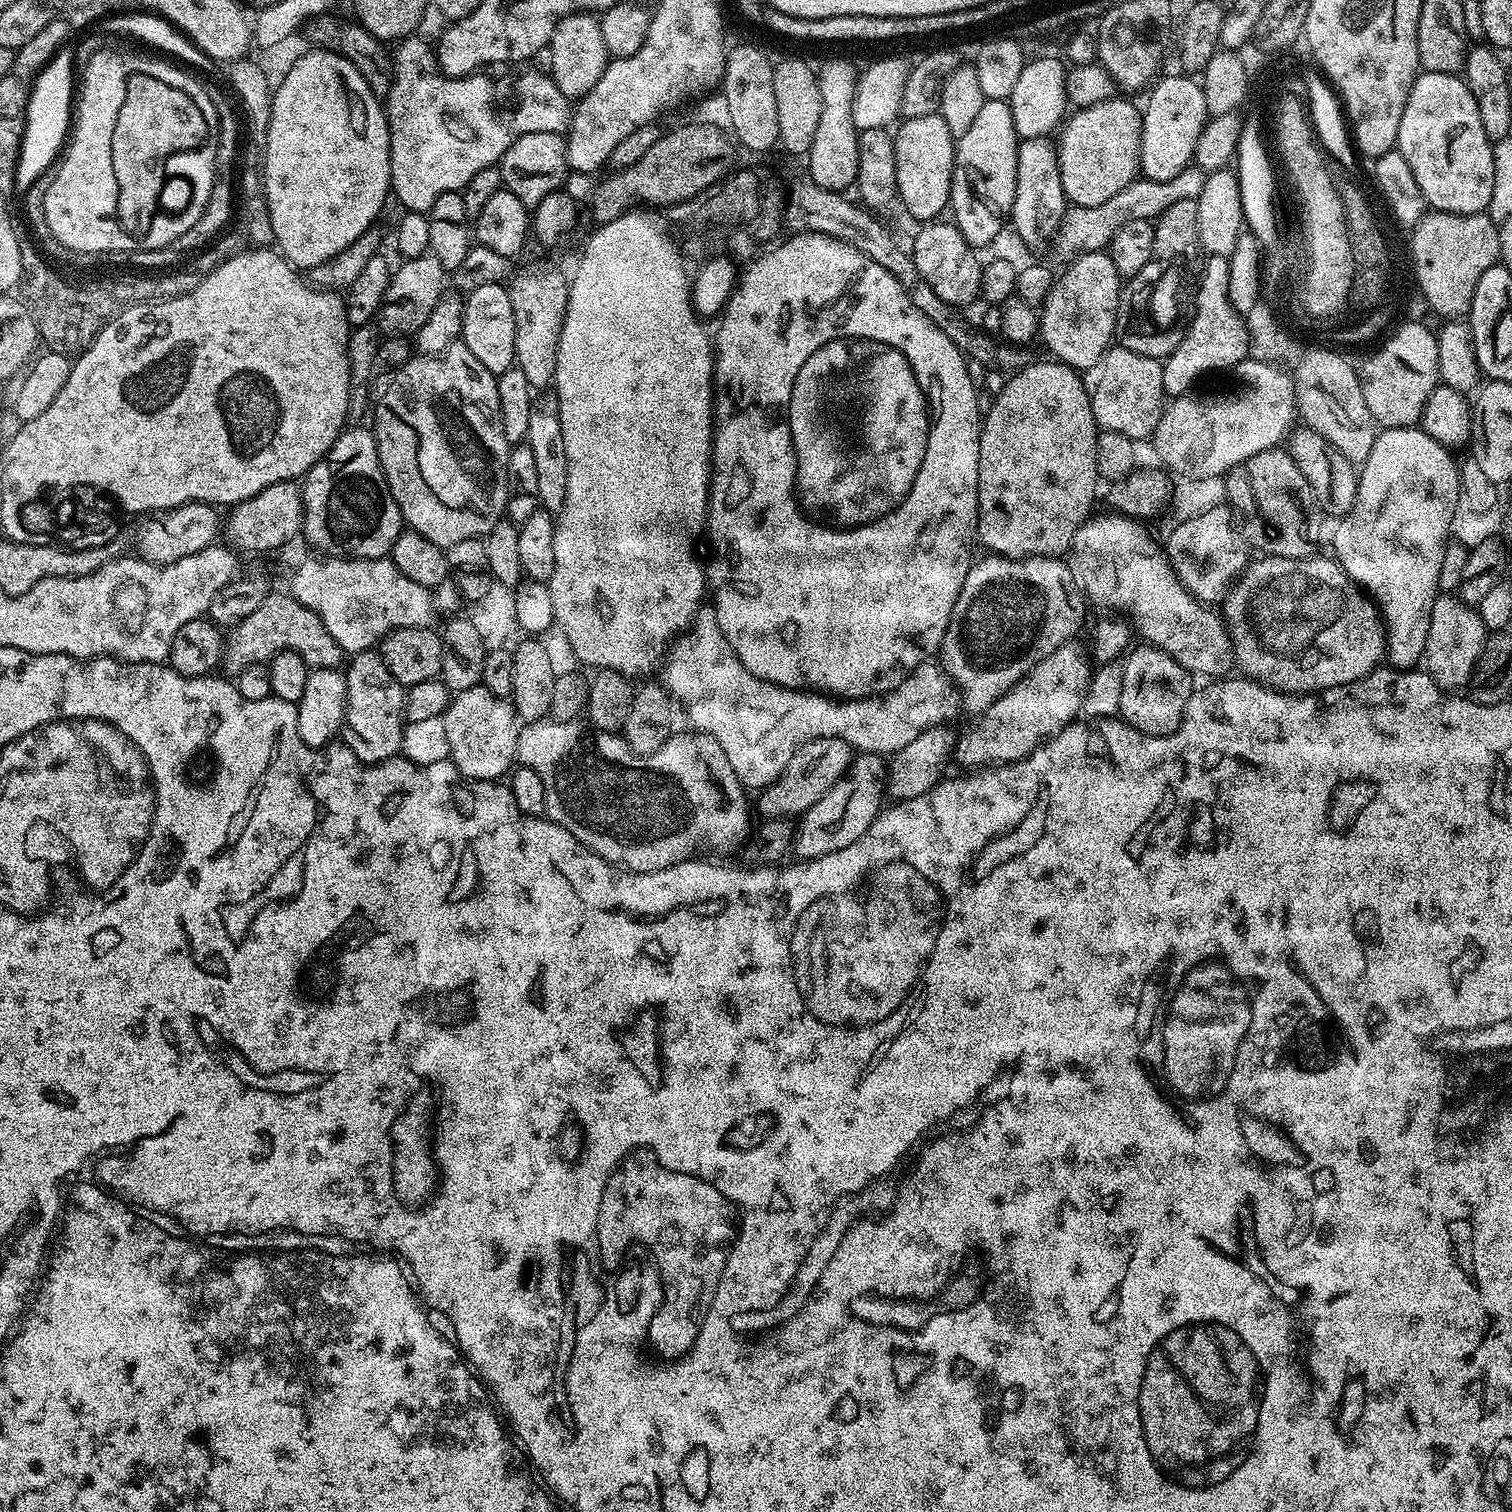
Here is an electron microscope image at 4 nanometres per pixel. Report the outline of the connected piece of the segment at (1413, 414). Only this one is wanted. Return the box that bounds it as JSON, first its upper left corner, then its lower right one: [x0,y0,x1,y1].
[1359,322,1440,429]

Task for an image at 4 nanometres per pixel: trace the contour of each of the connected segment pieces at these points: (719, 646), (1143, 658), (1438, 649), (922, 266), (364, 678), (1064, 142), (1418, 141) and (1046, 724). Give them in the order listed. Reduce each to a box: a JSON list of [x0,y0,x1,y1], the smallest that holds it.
[[666,606,962,790],[1119,647,1194,736],[1422,594,1490,690],[910,222,982,306],[342,651,406,764],[1058,98,1143,210],[1396,71,1494,214],[954,643,1090,770]]

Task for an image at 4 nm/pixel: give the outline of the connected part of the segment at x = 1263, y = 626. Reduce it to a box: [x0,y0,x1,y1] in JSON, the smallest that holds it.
[1222,555,1386,694]

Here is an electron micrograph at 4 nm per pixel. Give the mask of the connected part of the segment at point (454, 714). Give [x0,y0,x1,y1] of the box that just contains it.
[443,683,518,780]

